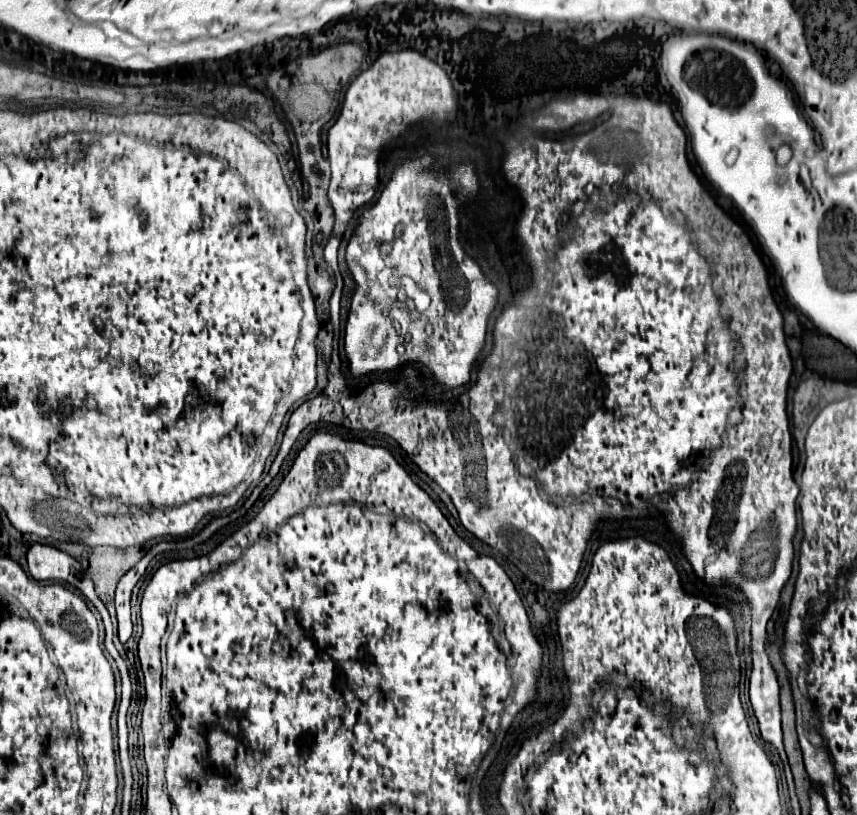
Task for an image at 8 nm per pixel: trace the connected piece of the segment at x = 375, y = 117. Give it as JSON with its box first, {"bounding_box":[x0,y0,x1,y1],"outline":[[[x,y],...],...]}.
{"bounding_box":[324,50,456,276],"outline":[[[414,50],[380,56],[368,70],[352,80],[344,94],[342,110],[328,130],[328,162],[332,168],[328,198],[334,208],[336,224],[324,248],[324,260],[338,276],[336,250],[354,210],[374,198],[378,186],[378,154],[386,142],[404,132],[410,122],[418,120],[454,120],[456,98],[448,74],[432,60]]]}

